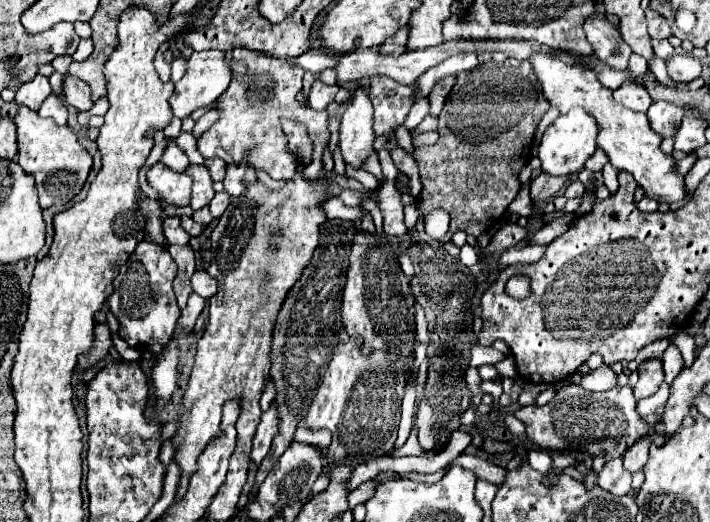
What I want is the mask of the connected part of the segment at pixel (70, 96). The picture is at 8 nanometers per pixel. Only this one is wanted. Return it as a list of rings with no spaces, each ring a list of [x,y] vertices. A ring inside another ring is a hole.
[[[65,76],[65,80],[63,80],[63,98],[75,110],[89,110],[93,106],[89,86],[83,80],[75,78],[75,76]]]

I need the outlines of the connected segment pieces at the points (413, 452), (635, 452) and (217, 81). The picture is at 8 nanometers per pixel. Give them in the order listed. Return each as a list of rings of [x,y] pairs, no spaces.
[[[413,421],[413,426],[410,432],[410,436],[407,439],[406,443],[402,446],[401,449],[393,449],[387,456],[393,458],[399,458],[403,456],[421,456],[423,454],[422,448],[418,442],[418,429],[415,426]]]
[[[647,436],[643,440],[637,440],[623,456],[623,466],[627,472],[637,472],[647,464],[647,454],[649,454],[649,446],[655,440],[655,436]]]
[[[215,50],[193,52],[191,58],[189,58],[189,62],[187,62],[185,76],[175,84],[175,92],[169,98],[173,114],[177,118],[187,118],[197,108],[213,104],[227,90],[229,82],[231,82],[231,72],[229,72],[229,66],[225,64],[225,54],[223,52],[215,52]]]

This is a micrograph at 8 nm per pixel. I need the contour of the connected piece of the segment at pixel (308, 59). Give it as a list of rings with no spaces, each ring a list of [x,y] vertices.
[[[309,50],[297,58],[291,58],[287,60],[289,64],[297,64],[301,66],[303,70],[311,70],[311,72],[321,72],[321,70],[327,70],[335,64],[337,56],[331,56],[331,54],[325,54],[321,50]]]

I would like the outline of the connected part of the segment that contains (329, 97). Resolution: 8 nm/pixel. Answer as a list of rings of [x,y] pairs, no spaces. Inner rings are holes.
[[[315,82],[311,86],[311,94],[309,94],[309,106],[313,110],[325,110],[333,100],[335,100],[335,94],[337,94],[339,86],[327,86],[323,82]]]

